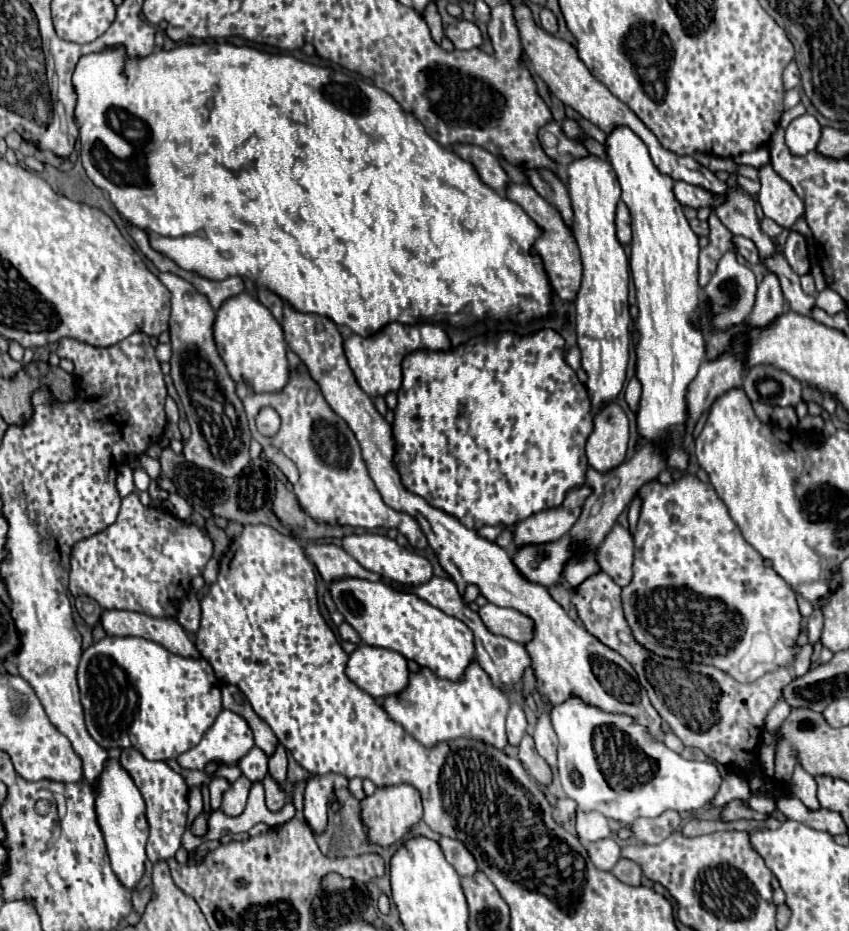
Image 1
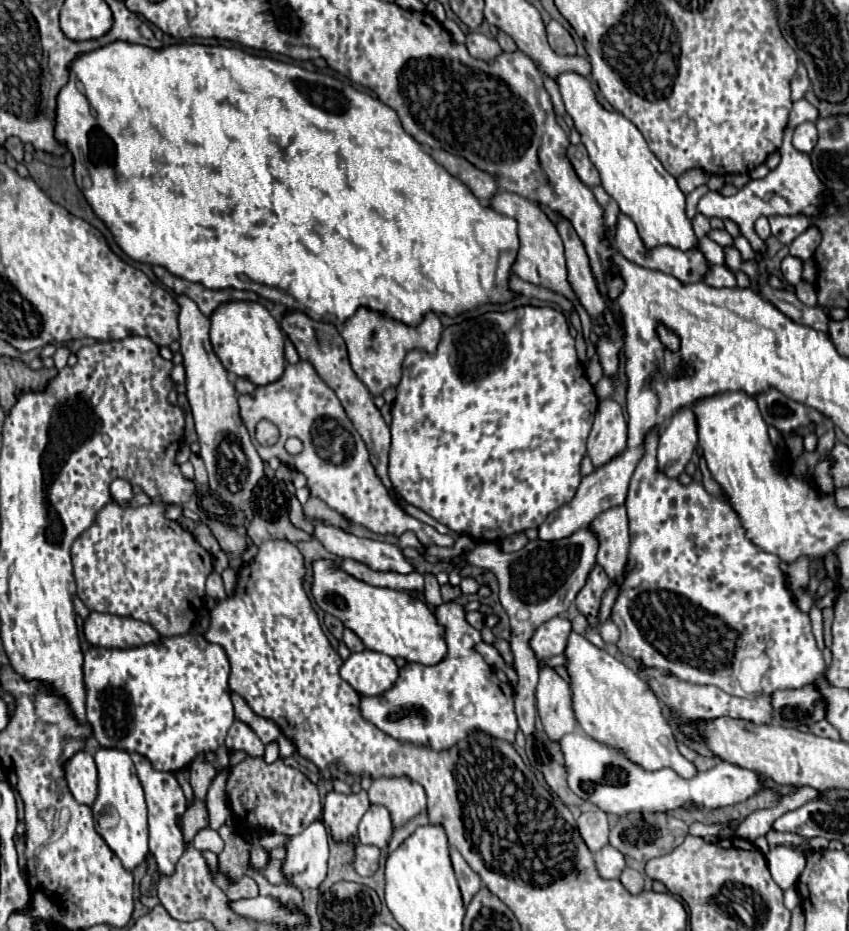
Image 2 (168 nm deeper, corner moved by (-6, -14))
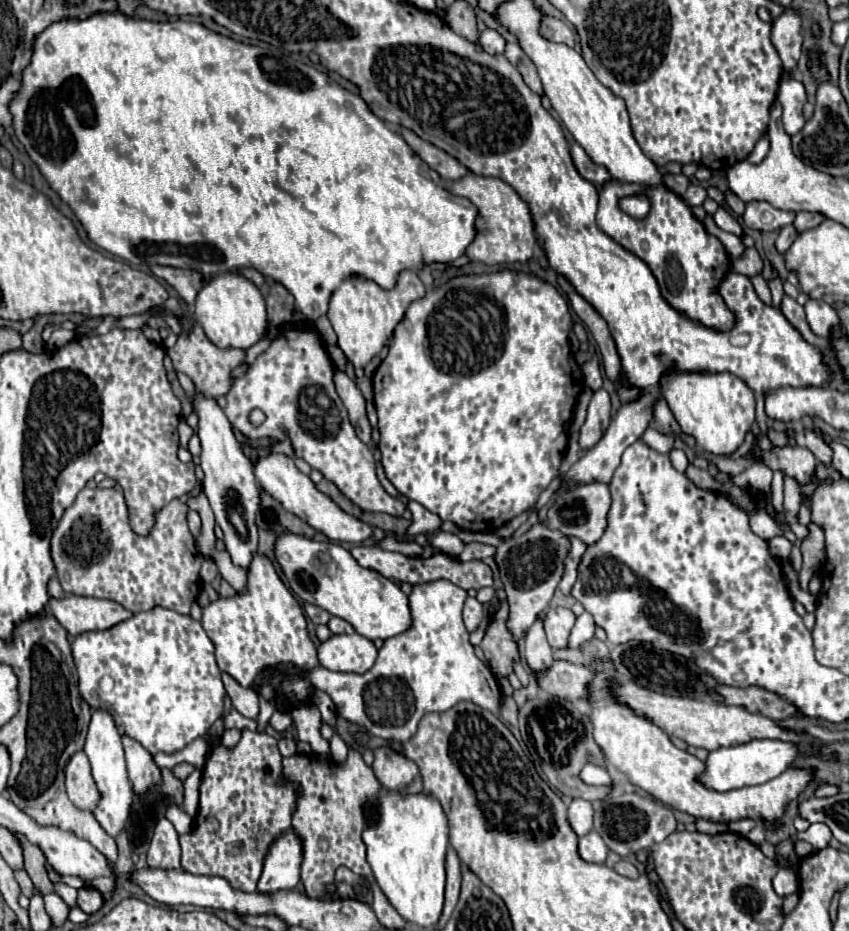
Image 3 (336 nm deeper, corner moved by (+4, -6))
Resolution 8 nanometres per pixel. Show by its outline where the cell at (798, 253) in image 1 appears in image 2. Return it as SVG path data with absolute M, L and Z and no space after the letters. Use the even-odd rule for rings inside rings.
M809 226L809 228L807 228L799 238L795 238L795 242L789 246L791 256L799 258L801 262L807 262L807 260L813 256L815 248L819 246L819 242L821 242L819 230L817 230L815 226Z

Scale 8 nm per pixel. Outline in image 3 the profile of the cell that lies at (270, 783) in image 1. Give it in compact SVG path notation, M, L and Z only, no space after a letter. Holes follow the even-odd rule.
M243 730L241 740L233 748L225 748L221 740L211 742L209 756L203 766L203 778L199 786L199 812L193 822L193 830L179 838L181 842L181 866L191 874L221 876L231 888L241 892L255 892L257 880L263 870L263 860L269 846L289 830L289 814L293 814L293 802L297 800L293 784L279 784L281 754L277 740L267 732Z

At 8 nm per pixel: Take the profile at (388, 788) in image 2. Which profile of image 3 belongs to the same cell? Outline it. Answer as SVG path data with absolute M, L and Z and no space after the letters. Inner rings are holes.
M389 746L375 750L373 772L385 790L401 790L411 784L411 780L419 774L419 768L413 760L405 758L401 752L395 752Z

